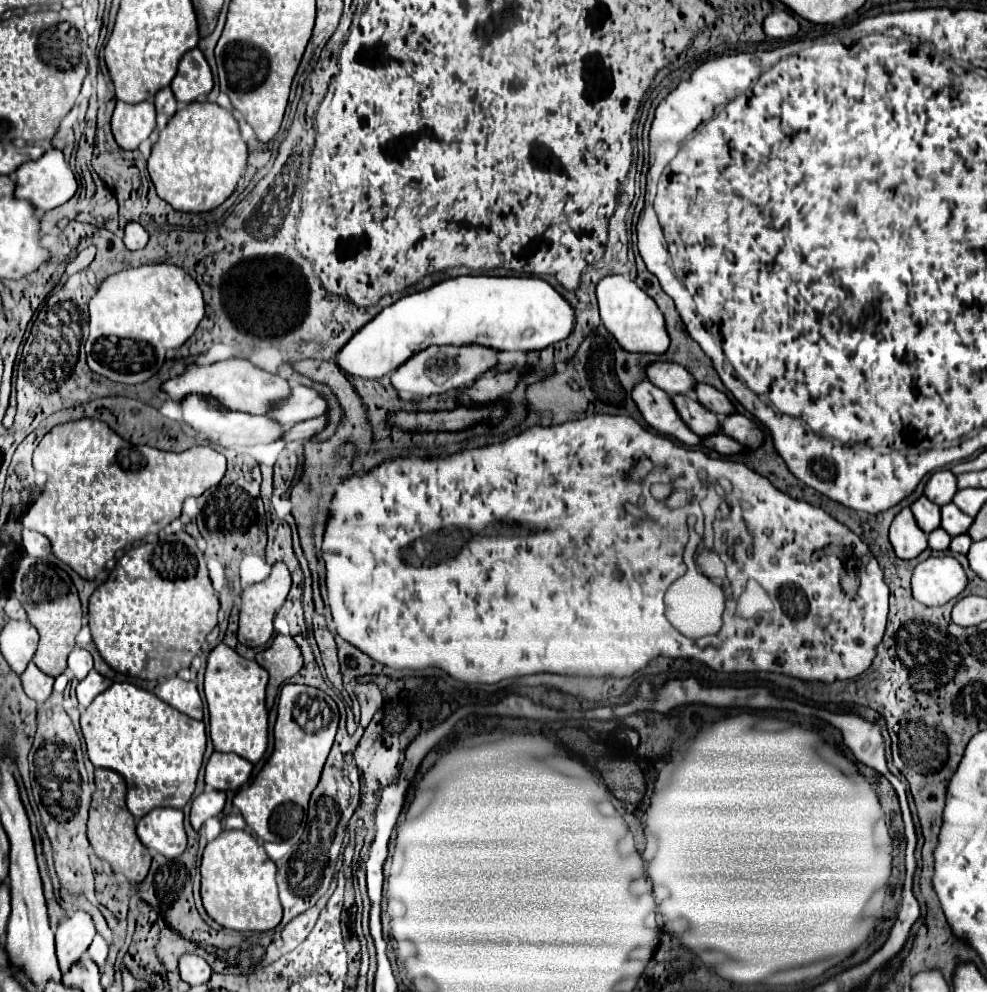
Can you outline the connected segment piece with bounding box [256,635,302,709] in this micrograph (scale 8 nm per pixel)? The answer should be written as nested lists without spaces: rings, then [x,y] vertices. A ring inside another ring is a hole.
[[[276,635],[270,647],[256,653],[256,661],[270,673],[266,687],[266,705],[272,709],[280,685],[302,669],[302,655],[290,635]]]

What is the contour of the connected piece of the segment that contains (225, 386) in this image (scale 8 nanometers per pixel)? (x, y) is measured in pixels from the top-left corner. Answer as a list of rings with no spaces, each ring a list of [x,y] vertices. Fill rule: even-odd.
[[[232,357],[226,361],[212,363],[212,365],[202,365],[202,367],[190,365],[180,377],[168,379],[162,385],[162,389],[174,401],[180,401],[190,393],[198,393],[198,395],[218,399],[226,409],[244,411],[244,413],[252,413],[252,415],[266,415],[268,411],[272,411],[276,401],[284,401],[292,393],[286,379],[282,379],[274,373],[262,371],[256,365],[252,365],[248,359],[240,359],[240,357]]]

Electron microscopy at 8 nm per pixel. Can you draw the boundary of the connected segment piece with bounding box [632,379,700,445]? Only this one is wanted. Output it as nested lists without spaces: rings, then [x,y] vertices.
[[[644,379],[638,385],[634,385],[632,387],[632,399],[634,399],[636,407],[640,409],[644,421],[652,429],[656,429],[664,435],[672,435],[678,441],[682,441],[684,445],[698,445],[700,443],[698,435],[694,435],[682,423],[682,419],[676,415],[676,409],[672,405],[670,397],[662,389],[654,387],[650,381]]]

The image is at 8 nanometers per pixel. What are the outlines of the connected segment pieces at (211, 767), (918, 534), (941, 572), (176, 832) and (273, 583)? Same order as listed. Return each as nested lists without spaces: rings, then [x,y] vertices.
[[[214,751],[206,765],[206,785],[228,791],[228,789],[240,789],[252,773],[252,763],[246,759],[232,755],[232,753],[218,753]]]
[[[904,507],[892,521],[890,527],[890,543],[900,559],[912,559],[918,557],[926,547],[926,533],[920,531],[918,523],[914,521],[914,515],[910,507]]]
[[[928,557],[912,573],[912,595],[916,601],[936,607],[958,597],[966,587],[966,573],[954,557]]]
[[[172,807],[152,809],[138,821],[136,833],[148,849],[154,849],[168,859],[182,855],[186,849],[184,815],[180,809]]]
[[[274,563],[272,565],[272,573],[260,581],[260,583],[254,583],[250,587],[246,587],[242,591],[242,607],[240,607],[240,629],[238,629],[238,641],[244,643],[244,645],[250,645],[250,647],[262,647],[270,641],[272,637],[272,619],[274,619],[274,613],[282,607],[282,603],[286,601],[286,595],[290,591],[290,585],[292,585],[292,579],[290,579],[290,573],[286,569],[284,563]]]

